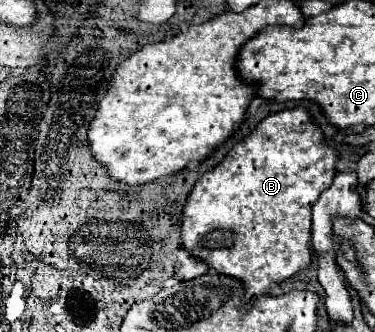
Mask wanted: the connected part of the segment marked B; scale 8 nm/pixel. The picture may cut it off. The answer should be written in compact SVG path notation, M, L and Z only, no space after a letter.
M303 105L299 107L293 107L293 109L285 109L285 111L279 111L279 113L273 113L269 117L265 117L243 141L239 141L237 145L233 145L229 149L229 153L225 155L225 159L213 167L213 171L207 171L203 173L195 187L191 189L189 197L187 197L187 203L183 207L183 219L181 219L181 247L193 255L195 259L203 261L209 269L213 269L215 273L219 275L227 275L227 277L233 277L237 281L243 283L245 287L245 303L253 297L259 297L263 293L269 291L271 285L279 285L283 283L285 279L289 279L291 275L295 275L299 269L307 267L311 263L311 249L309 249L309 237L311 237L311 207L313 203L319 199L319 195L331 185L331 179L335 177L335 163L337 163L339 155L329 149L325 143L323 143L323 133L321 129L311 121L311 115L305 111Z

